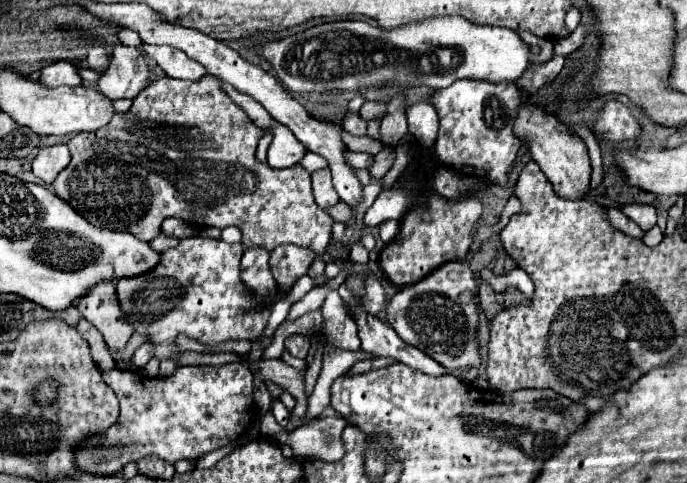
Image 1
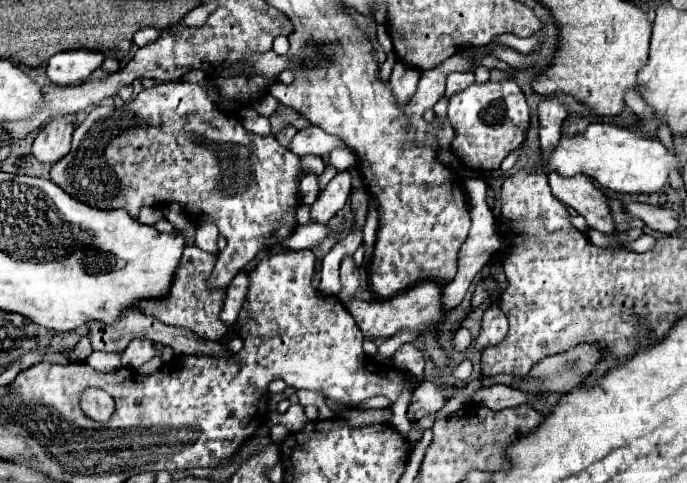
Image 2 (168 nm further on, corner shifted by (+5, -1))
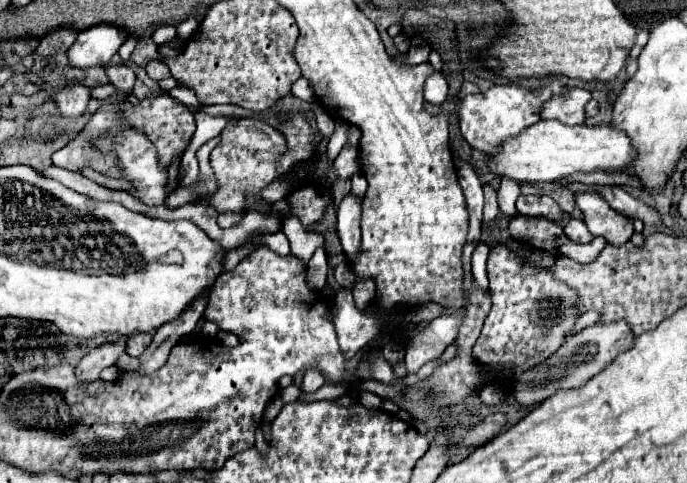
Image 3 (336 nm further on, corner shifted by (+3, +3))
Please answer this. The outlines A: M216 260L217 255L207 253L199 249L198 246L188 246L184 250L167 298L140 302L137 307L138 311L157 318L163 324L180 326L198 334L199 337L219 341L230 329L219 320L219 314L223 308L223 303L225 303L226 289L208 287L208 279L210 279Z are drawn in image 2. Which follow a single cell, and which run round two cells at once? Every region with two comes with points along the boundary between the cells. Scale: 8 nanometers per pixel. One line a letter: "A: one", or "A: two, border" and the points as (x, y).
A: one

